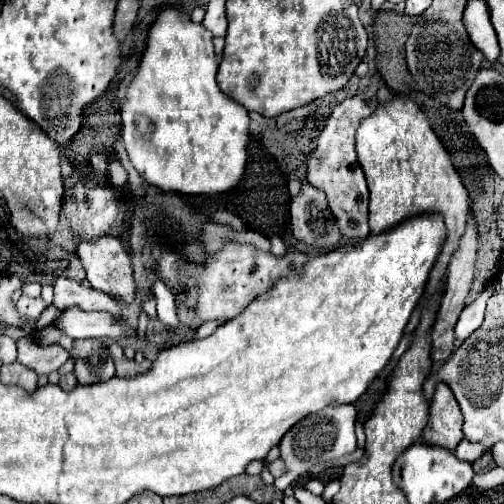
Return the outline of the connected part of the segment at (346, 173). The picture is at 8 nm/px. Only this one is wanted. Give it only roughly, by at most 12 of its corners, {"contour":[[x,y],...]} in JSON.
{"contour":[[382,77],[334,107],[306,179],[344,237],[364,239],[368,187],[354,143]]}

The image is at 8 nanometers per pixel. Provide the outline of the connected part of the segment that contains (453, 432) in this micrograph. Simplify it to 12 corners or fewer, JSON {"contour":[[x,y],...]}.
{"contour":[[438,383],[422,441],[454,451],[462,411],[448,385]]}

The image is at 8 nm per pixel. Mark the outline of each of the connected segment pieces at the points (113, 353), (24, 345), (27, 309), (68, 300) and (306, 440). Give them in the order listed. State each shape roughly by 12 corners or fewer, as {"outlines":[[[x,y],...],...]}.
{"outlines":[[[110,345],[110,357],[116,363],[116,375],[136,377],[152,365],[126,359],[122,347]],[[32,337],[18,341],[18,361],[50,375],[68,359],[58,345],[40,347]],[[22,295],[16,307],[24,317],[38,319],[48,305],[42,297]],[[68,277],[54,283],[54,307],[106,311],[124,323],[114,297]],[[354,405],[328,407],[280,441],[292,481],[356,449]]]}

